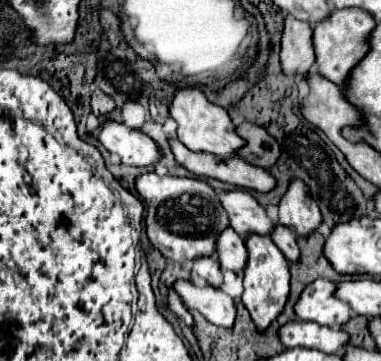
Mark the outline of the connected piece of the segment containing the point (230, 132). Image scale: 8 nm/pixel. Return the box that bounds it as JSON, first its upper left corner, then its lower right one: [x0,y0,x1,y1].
[170,89,246,159]

